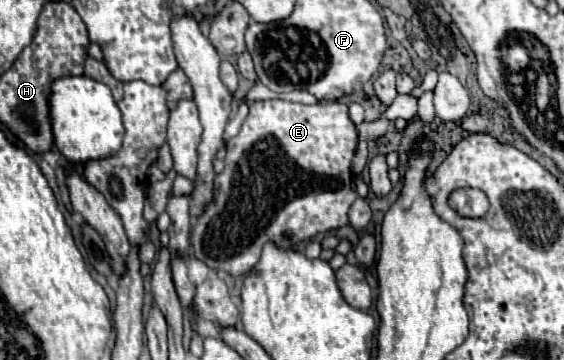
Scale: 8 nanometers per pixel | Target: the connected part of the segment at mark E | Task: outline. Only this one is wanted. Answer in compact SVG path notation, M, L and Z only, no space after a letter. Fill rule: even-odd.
M285 99L251 103L239 135L227 143L225 169L215 175L213 207L209 203L203 215L191 225L195 257L215 271L221 269L239 277L257 265L261 249L269 241L281 249L289 249L319 233L347 225L349 207L357 199L357 193L351 189L351 159L355 147L357 127L349 119L347 105L343 103L321 101L317 105L301 105Z

